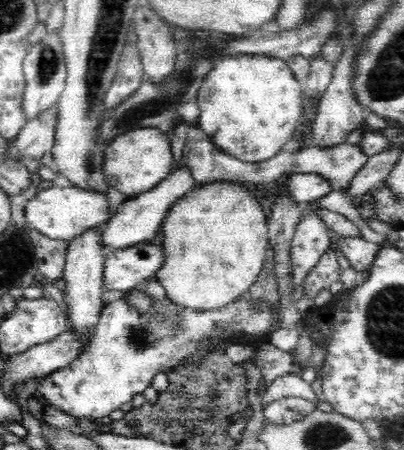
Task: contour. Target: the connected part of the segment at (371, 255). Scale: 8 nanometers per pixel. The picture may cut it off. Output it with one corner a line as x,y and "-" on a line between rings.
332,231
329,235
331,235
331,243
338,244
338,248
342,250
345,258
349,260
351,266
356,271
362,271
372,266
372,262
382,247
377,243
363,239
362,236
349,236
349,238
345,238

